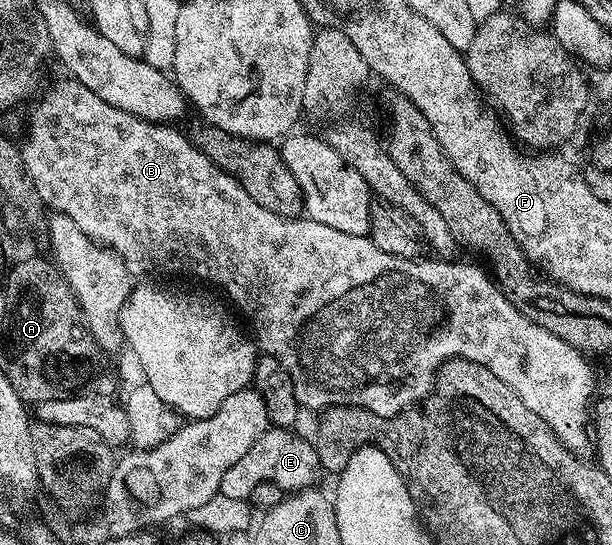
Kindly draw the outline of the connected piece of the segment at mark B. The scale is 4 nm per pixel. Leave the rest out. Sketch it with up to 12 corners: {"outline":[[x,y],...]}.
{"outline":[[73,78],[20,147],[131,277],[226,288],[303,409],[459,356],[571,452],[591,361],[485,267],[272,214]]}

